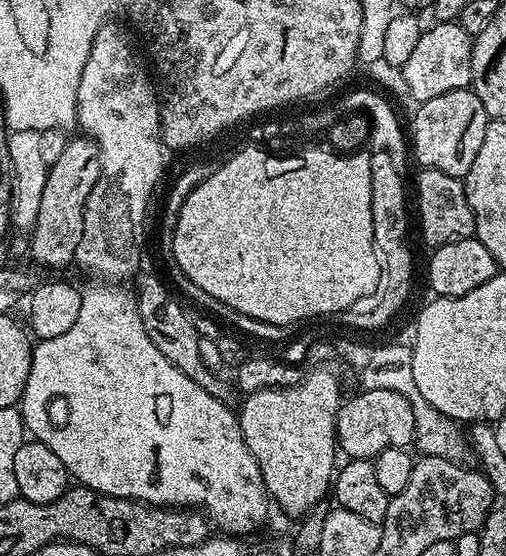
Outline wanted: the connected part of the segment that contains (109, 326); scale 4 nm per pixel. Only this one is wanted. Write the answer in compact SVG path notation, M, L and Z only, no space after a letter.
M108 22L101 26L101 30L97 30L97 38L93 38L93 46L89 50L89 58L85 58L85 70L81 70L81 86L77 86L77 110L75 111L75 118L80 128L90 139L94 140L99 146L99 177L97 182L93 186L93 190L89 194L89 198L85 202L85 230L81 230L81 242L77 246L77 254L75 255L75 264L78 267L83 267L85 271L92 272L99 280L104 280L107 284L95 284L92 288L84 287L82 289L83 297L81 298L81 314L77 314L77 322L73 322L73 330L65 330L65 334L61 334L61 338L49 338L48 340L39 340L38 343L34 345L32 354L31 354L31 365L29 366L29 382L25 382L25 390L23 391L23 398L19 401L17 407L19 413L23 416L23 426L24 429L34 439L38 440L39 443L49 446L49 450L53 450L53 454L57 454L57 458L61 458L63 463L63 469L67 472L68 477L72 481L78 482L84 488L92 488L97 490L101 494L109 494L110 496L116 496L117 498L129 498L131 500L142 500L145 504L158 504L160 506L166 506L168 508L186 508L188 510L202 510L208 521L212 525L215 524L220 528L220 533L230 534L235 538L243 538L251 532L254 528L259 528L263 524L263 519L267 516L267 504L269 508L269 497L267 495L267 489L263 487L263 479L261 478L261 470L257 466L257 458L253 458L253 454L249 454L249 446L245 446L245 438L241 434L241 426L239 425L239 417L234 411L231 412L229 409L223 405L224 401L220 397L209 394L205 390L201 390L201 386L197 386L197 382L193 382L193 378L185 378L185 374L181 374L181 370L177 370L177 366L173 366L173 362L169 362L169 358L165 358L165 354L161 354L161 350L157 350L157 346L153 346L153 342L149 342L149 334L145 334L143 329L143 323L139 320L139 311L135 305L134 295L129 291L126 292L119 283L122 280L127 280L131 275L134 277L136 275L135 267L139 264L139 255L143 252L143 223L147 220L147 203L151 200L151 195L155 192L155 187L159 184L159 179L163 176L163 152L165 153L165 145L159 134L159 101L157 99L156 89L153 87L152 77L149 75L148 69L145 67L144 61L141 59L139 61L139 56L135 53L135 48L131 45L131 40L127 37L128 29L122 28L119 24L114 24L114 22Z

